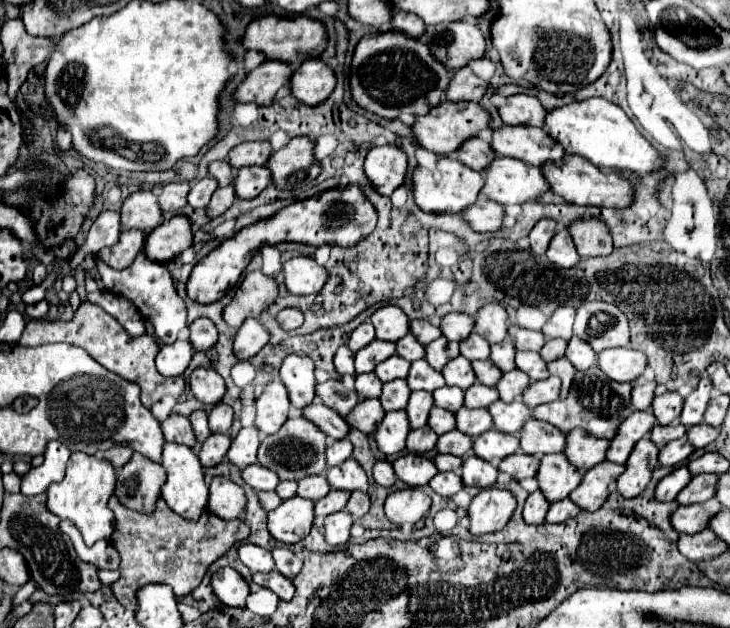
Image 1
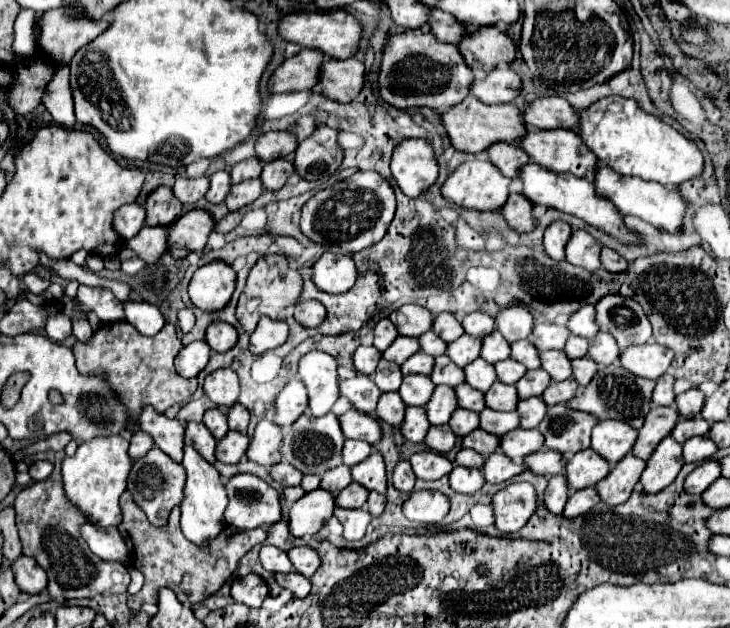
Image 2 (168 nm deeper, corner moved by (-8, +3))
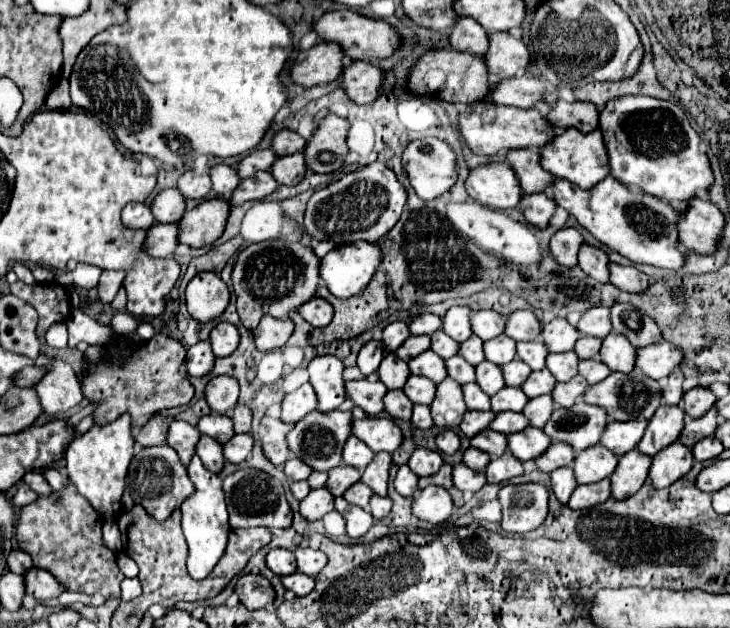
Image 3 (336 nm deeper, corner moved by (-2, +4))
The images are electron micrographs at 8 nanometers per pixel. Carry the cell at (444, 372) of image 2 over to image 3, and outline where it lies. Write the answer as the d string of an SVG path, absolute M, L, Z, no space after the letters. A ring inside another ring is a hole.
M453 355L449 359L445 359L445 369L447 369L447 375L451 379L455 379L459 385L465 385L465 383L471 383L475 381L475 367L469 365L463 357L459 355Z

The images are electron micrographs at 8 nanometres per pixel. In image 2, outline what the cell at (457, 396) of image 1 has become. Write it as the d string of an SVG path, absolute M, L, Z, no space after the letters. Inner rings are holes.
M459 384L455 388L457 398L459 398L459 406L473 410L473 412L481 412L485 408L485 394L477 392L475 388L471 388L469 384Z

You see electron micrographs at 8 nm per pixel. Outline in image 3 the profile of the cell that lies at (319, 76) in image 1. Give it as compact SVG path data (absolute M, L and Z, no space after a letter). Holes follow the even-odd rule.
M351 61L343 65L343 71L339 75L339 81L343 83L343 89L347 91L349 99L365 105L377 99L381 91L383 73L379 67L365 63L365 61Z

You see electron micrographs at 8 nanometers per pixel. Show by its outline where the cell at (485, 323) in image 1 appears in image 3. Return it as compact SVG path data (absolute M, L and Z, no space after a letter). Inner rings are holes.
M519 309L507 317L505 335L515 341L533 341L539 335L539 327L539 319L533 311Z

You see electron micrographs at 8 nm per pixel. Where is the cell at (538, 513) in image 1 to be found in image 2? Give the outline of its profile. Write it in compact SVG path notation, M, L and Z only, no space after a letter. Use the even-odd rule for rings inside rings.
M563 474L553 476L545 490L545 506L549 508L549 512L561 514L567 500L569 500L569 486L565 484L565 476Z

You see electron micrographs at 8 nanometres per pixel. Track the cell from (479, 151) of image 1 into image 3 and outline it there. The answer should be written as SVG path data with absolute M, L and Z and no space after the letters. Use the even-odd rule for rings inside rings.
M537 147L509 151L507 163L515 171L515 175L523 187L523 193L545 191L553 179L553 175L547 175L547 171L543 171L543 167L539 167L539 149Z

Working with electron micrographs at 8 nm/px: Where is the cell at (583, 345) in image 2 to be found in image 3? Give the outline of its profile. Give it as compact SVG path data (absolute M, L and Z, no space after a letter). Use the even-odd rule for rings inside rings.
M579 337L573 351L577 353L579 359L591 359L591 357L597 355L599 347L601 347L601 339L597 339L597 337Z

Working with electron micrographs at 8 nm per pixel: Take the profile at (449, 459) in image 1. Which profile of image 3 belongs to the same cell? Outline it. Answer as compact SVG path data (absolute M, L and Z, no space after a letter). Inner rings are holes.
M469 447L469 449L463 453L463 463L465 463L467 467L471 467L473 471L483 471L483 469L487 467L489 459L491 459L491 457L487 457L483 451L477 451L477 449L473 449L473 447Z

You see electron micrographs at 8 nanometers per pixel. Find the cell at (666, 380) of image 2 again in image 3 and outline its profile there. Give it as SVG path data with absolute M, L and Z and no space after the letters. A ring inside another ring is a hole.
M675 371L675 373L669 375L667 387L661 391L667 405L679 405L681 403L681 395L683 395L681 383L683 383L683 373L681 371Z

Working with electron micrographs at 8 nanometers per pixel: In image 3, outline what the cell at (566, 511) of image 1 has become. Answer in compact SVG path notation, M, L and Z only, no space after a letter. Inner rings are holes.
M603 479L603 481L597 481L597 483L589 483L589 485L577 485L567 505L571 509L593 507L593 505L603 503L603 501L609 499L609 495L611 495L609 489L611 489L609 479Z

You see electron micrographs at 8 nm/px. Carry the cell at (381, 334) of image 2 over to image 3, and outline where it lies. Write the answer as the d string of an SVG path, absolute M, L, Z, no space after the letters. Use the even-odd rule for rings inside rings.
M403 321L389 323L381 333L381 341L385 343L385 347L389 351L395 351L395 347L399 347L403 343L403 339L407 339L407 337L409 337L409 331L407 331L407 325Z

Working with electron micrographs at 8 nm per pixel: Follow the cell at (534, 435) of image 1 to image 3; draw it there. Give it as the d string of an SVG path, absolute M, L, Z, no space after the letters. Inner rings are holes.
M579 399L579 409L577 405L571 409L555 407L543 431L551 437L553 443L563 441L575 451L583 451L599 443L599 435L603 433L605 425L607 413L601 407L587 405L583 399Z

